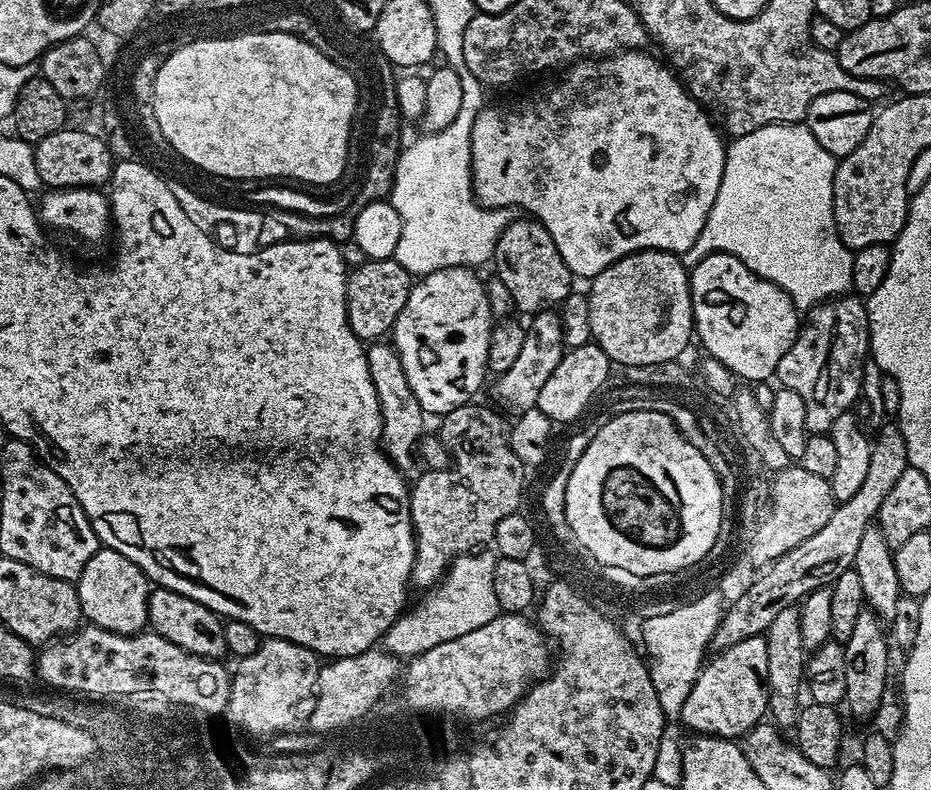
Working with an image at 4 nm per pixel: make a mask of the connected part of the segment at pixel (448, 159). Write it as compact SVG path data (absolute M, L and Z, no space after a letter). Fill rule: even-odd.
M475 85L474 99L467 93L461 97L461 107L454 121L446 129L425 133L421 139L401 151L395 170L395 182L388 200L401 216L401 238L394 252L394 259L404 267L413 278L434 274L443 268L472 268L484 264L496 255L496 243L502 230L510 219L509 209L485 208L472 195L472 159L470 158L470 134L474 120L485 107L483 85Z

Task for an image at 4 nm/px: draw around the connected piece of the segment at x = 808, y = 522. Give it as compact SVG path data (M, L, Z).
M790 466L782 472L777 472L772 479L772 501L768 504L768 513L764 521L756 528L752 536L752 549L750 555L756 566L767 566L785 552L794 550L806 538L814 538L838 507L834 498L832 481L818 478L818 474L810 474L810 470L799 466Z

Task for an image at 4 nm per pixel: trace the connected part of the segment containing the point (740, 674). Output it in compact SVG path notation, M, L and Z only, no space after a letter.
M751 636L742 642L738 642L738 646L730 646L724 652L717 652L705 663L700 670L699 678L694 682L694 686L690 690L690 694L686 698L686 706L682 706L679 719L684 720L684 724L689 728L689 733L699 734L702 736L722 736L725 738L743 738L747 732L756 724L761 723L765 719L768 712L768 671L766 670L766 642L764 636Z

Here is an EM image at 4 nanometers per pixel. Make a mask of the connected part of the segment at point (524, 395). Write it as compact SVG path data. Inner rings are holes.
M555 311L537 312L531 317L531 320L532 325L529 323L524 333L522 354L518 354L518 358L514 361L514 366L510 366L510 370L499 373L495 377L496 385L492 388L493 394L496 395L497 402L495 401L495 403L505 413L519 414L536 407L538 394L542 390L542 386L546 386L546 378L550 378L550 374L554 374L554 366L558 366L558 362L564 357L566 351L563 326Z

